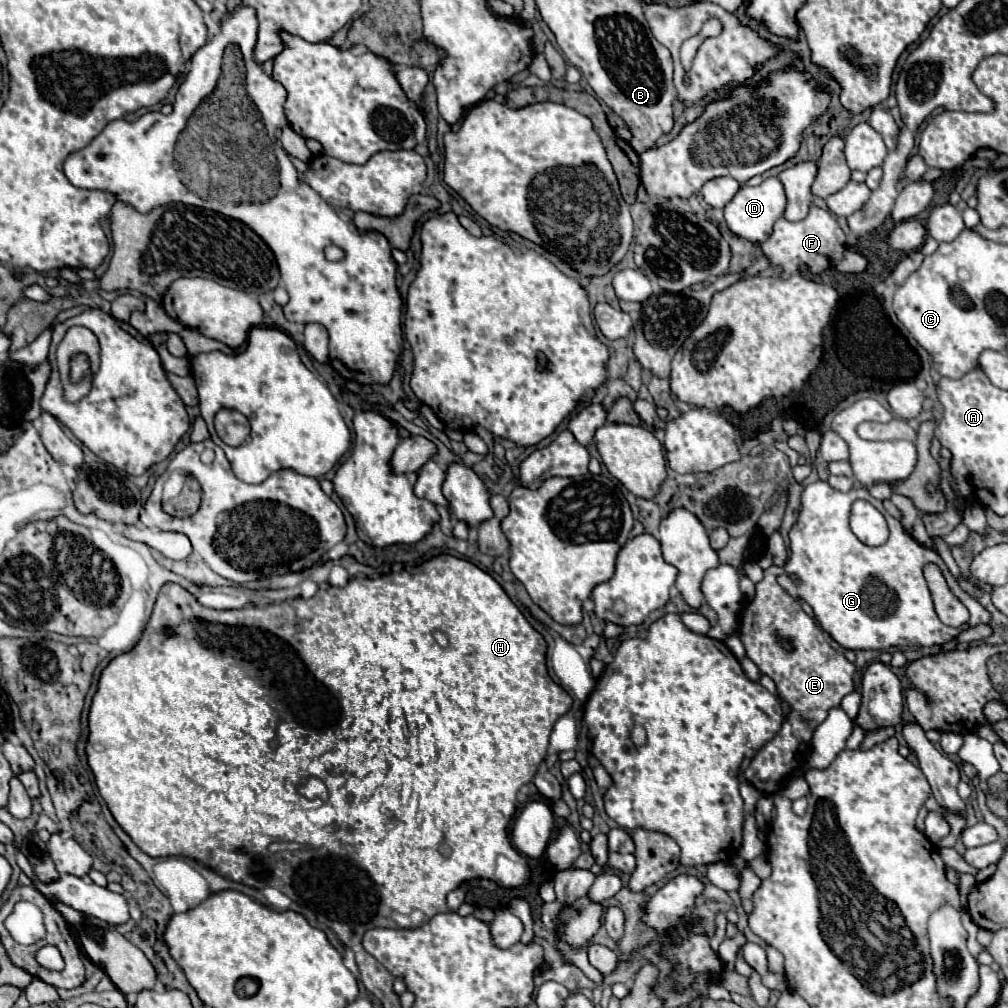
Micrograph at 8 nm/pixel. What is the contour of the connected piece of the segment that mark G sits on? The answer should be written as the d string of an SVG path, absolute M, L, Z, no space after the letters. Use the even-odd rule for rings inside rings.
M815 481L807 485L801 495L799 517L789 531L789 559L783 569L795 571L799 583L793 583L787 573L779 575L777 583L793 599L803 599L809 603L823 631L827 631L845 649L883 651L895 645L933 647L955 639L959 633L975 625L991 621L991 613L959 587L959 581L947 569L939 553L915 541L905 531L901 521L893 519L885 511L883 503L871 497L865 487L843 493L833 489L827 481ZM857 499L869 501L885 515L891 535L881 547L869 547L861 543L849 529L849 511ZM931 561L941 567L951 591L971 613L971 619L959 629L947 627L935 613L933 599L923 577L923 565Z

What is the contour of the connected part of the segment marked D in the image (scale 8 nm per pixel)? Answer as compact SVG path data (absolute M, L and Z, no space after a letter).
M767 177L761 185L743 185L725 207L725 221L729 229L747 241L765 241L773 233L773 225L785 213L785 191L777 177Z

